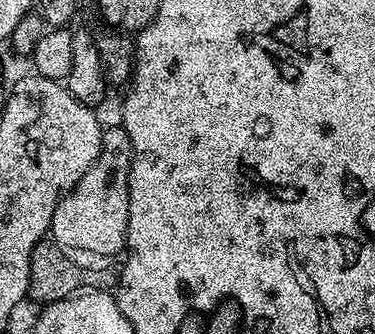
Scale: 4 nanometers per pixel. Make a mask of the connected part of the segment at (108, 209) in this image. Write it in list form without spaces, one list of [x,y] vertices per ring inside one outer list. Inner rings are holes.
[[[114,124],[110,130],[109,127],[102,129],[98,162],[91,164],[83,180],[79,180],[79,184],[75,184],[75,188],[59,200],[57,213],[64,230],[63,235],[75,249],[80,250],[86,244],[114,244],[119,240],[121,226],[127,217],[127,196],[123,193],[121,183],[122,167],[104,166],[104,162],[108,158],[126,160],[131,151],[131,140],[124,126]]]

